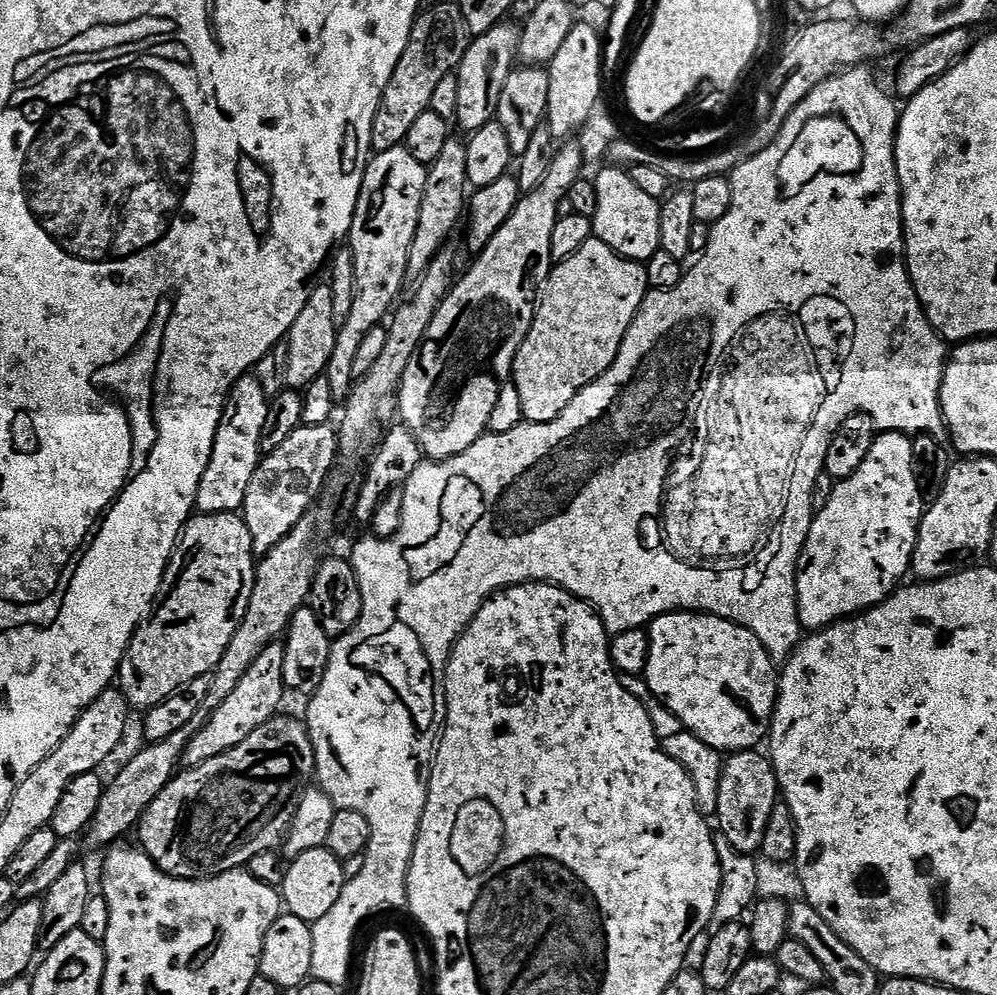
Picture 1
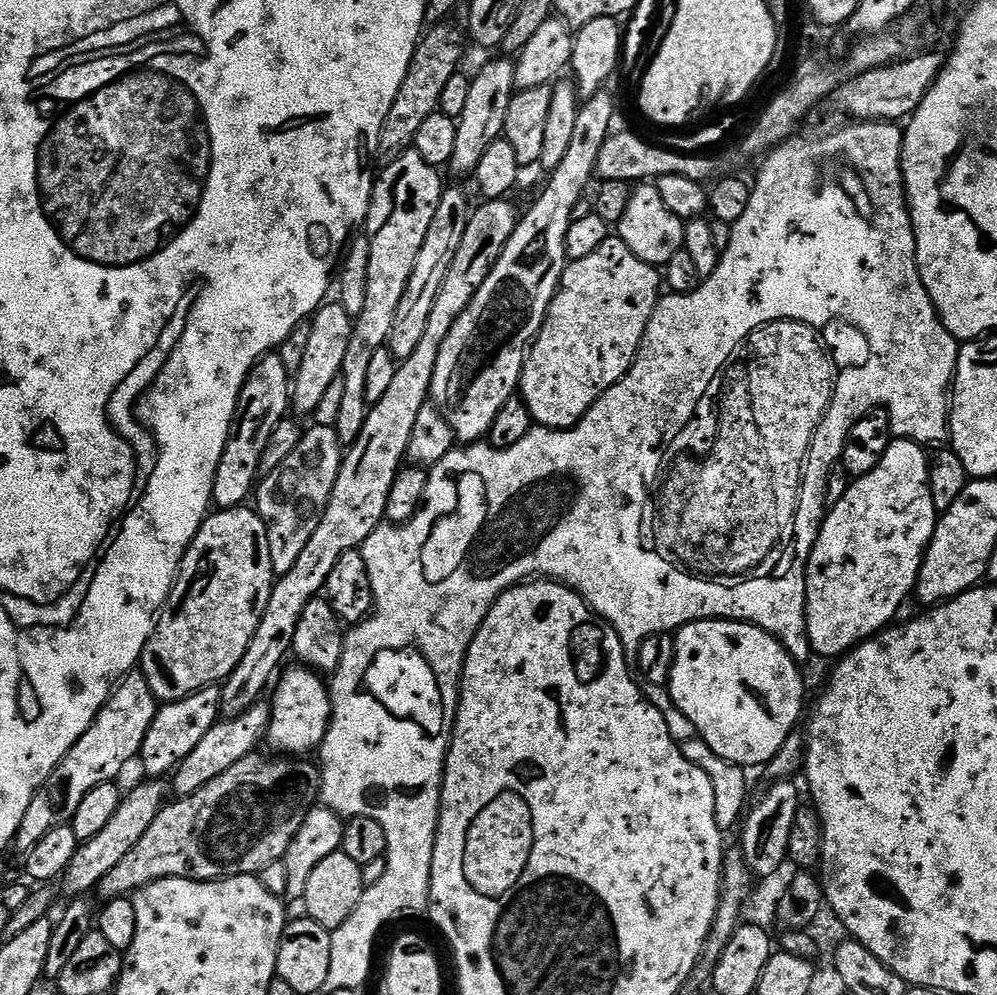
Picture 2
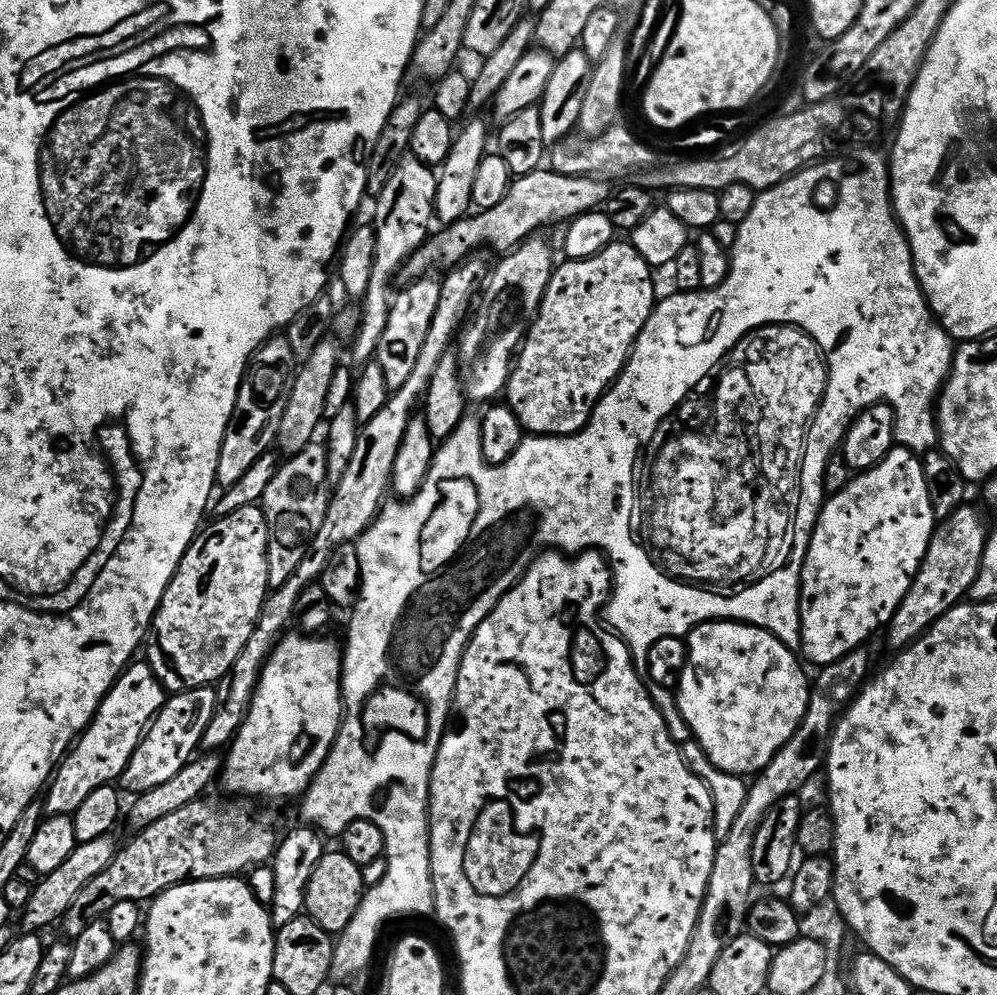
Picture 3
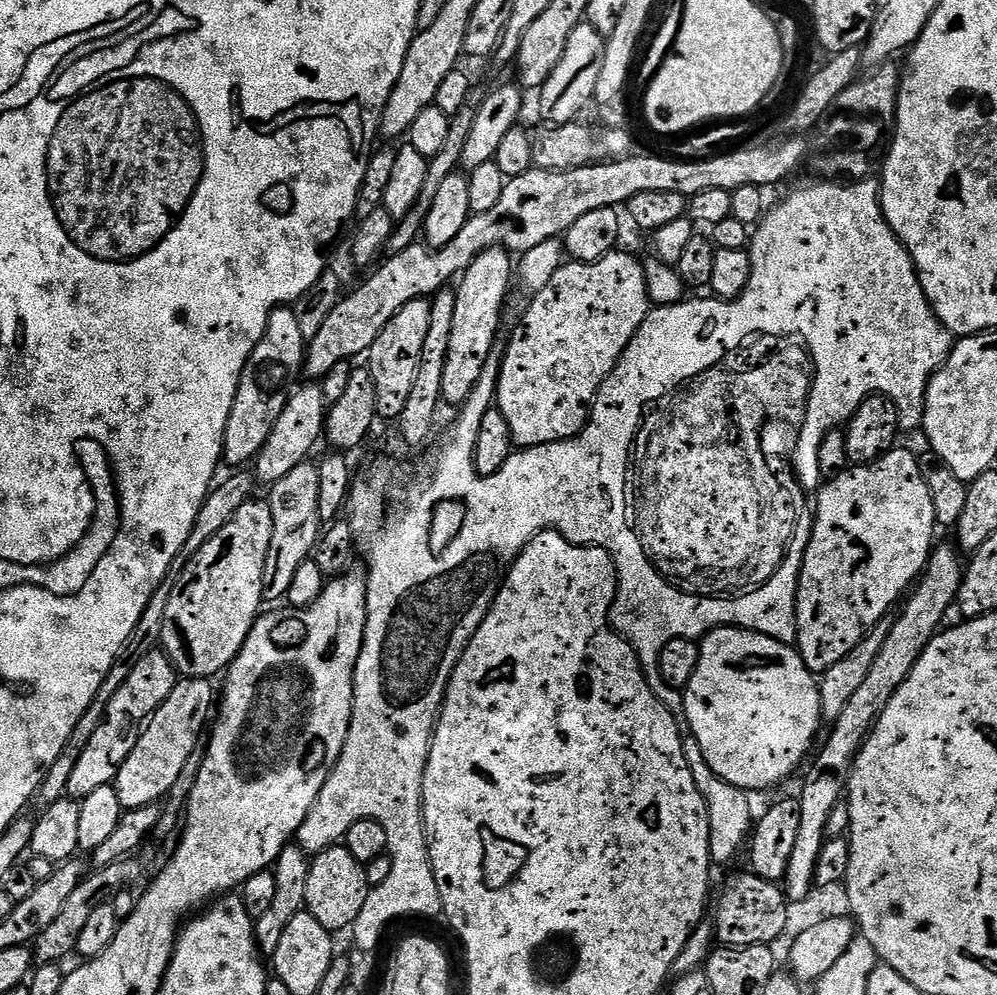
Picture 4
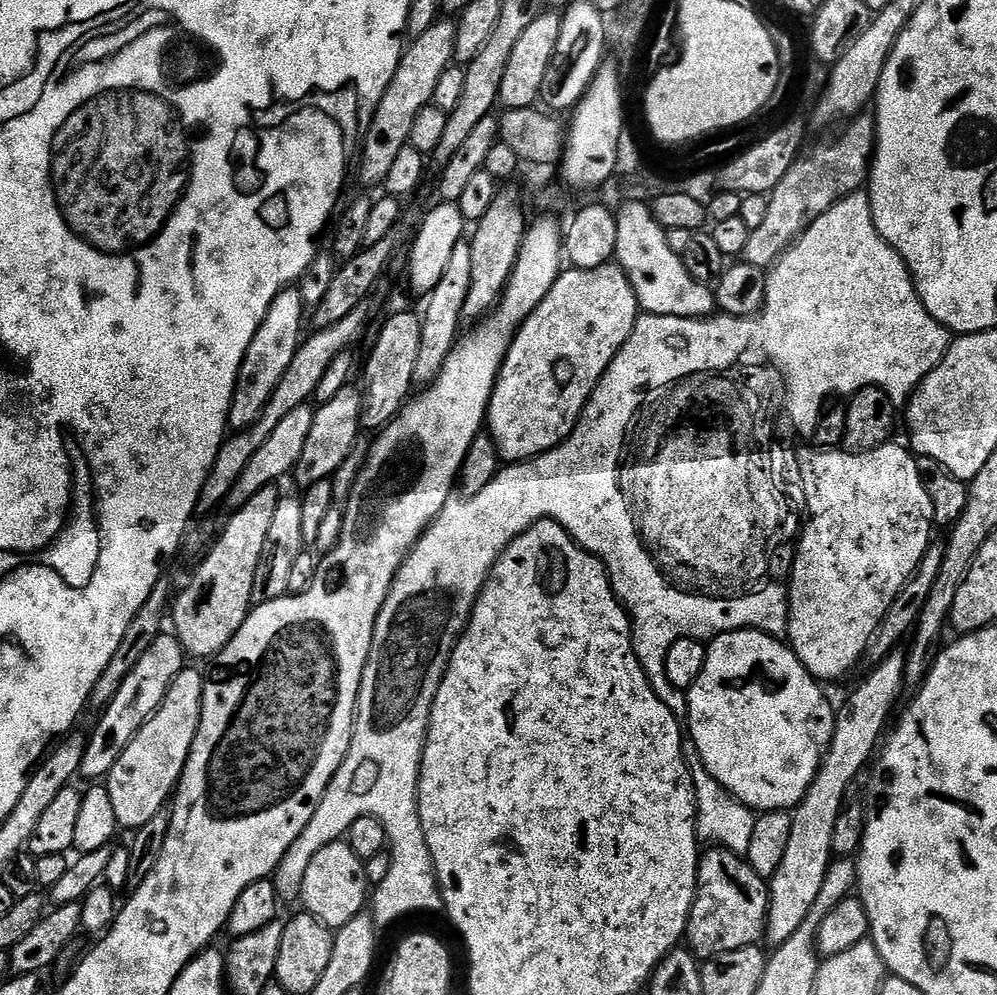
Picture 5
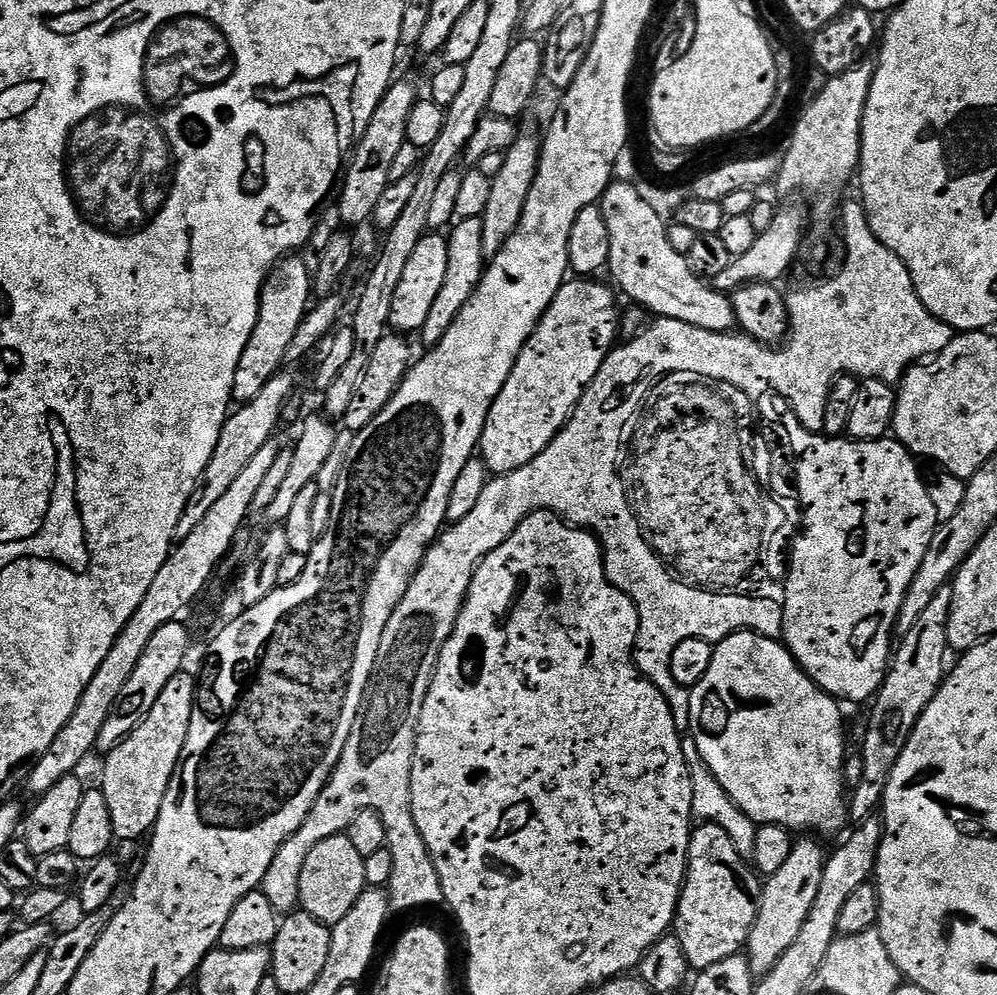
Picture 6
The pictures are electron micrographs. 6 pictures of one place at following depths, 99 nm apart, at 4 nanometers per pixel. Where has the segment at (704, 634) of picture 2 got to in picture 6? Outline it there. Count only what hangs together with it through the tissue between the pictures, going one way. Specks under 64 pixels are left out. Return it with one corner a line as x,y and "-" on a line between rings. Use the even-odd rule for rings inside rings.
735,632
733,636
726,637
725,640
719,641
713,647
712,661
710,662
710,670
706,670
706,678
702,678
702,682
698,682
693,688
690,689
692,697
690,698
690,735
694,738
698,746
698,754
701,755
707,766
712,772
714,778
721,784
722,788
726,790
726,794
730,796
734,803
745,812
745,814
755,823
757,826
763,826
765,824
777,824
779,828
786,828
793,833
799,834
809,828
812,832
821,832
824,836
836,836
843,830
847,824
850,824
850,804
846,799
846,788
844,792
844,716
840,713
841,705
838,703
835,696
828,695
827,692
823,692
818,685
813,682
803,668
796,663
796,659
792,657
792,653
788,651
787,647
780,640
771,640
768,636
760,636
756,632

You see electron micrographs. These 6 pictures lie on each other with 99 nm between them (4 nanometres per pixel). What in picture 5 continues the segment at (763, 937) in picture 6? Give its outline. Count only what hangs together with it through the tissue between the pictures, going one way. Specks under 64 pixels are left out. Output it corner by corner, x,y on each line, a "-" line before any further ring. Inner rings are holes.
896,648
869,671
872,673
849,694
848,701
842,706
839,705
834,738
823,762
820,763
810,790
804,796
804,801
796,805
792,812
790,842
786,846
785,856
782,857
782,866
778,866
770,881
766,940
769,940
772,946
784,944
786,938
790,938
790,934
794,934
794,930
798,930
798,926
806,922
814,906
814,898
818,898
818,890
822,890
828,865
834,859
834,822
838,822
838,814
846,807
844,795
847,794
848,787
855,782
856,775
864,767
864,771
869,767
870,761
881,747
882,737
885,735
884,726
892,714
892,706
899,698
900,691
905,691
906,688
904,671
907,661
905,649

